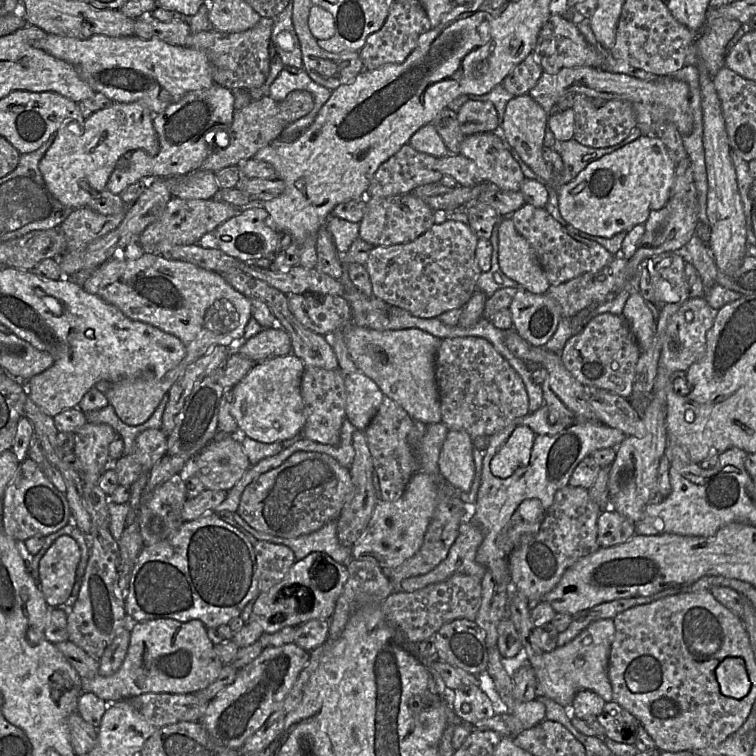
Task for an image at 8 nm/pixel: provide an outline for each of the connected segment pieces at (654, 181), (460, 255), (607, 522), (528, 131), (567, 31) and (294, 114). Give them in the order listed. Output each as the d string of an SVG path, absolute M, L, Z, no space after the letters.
M641 135L631 143L587 165L571 182L557 188L561 216L577 230L602 238L629 231L644 224L650 214L663 208L671 198L676 164L663 141L656 136Z
M449 218L441 224L435 223L411 242L374 247L364 264L371 281L372 296L421 318L436 318L444 312L463 308L476 292L482 273L475 258L477 242L478 237L466 222Z
M611 509L604 510L597 522L597 542L600 548L625 543L635 535L636 523Z
M528 94L514 96L507 103L504 116L499 126L499 133L505 139L508 146L518 153L523 162L541 178L548 187L548 193L554 180L552 164L547 164L543 159L544 137L547 129L549 114L543 107Z
M551 14L542 27L534 47L534 55L545 73L554 74L564 68L593 67L601 69L607 50L601 46L589 44L578 27L572 23L567 15Z
M295 90L282 101L275 101L264 95L253 99L241 109L234 109L233 121L227 128L229 143L226 147L215 147L202 163L201 170L216 172L222 168L239 165L251 159L263 147L275 143L289 124L308 114L314 105L314 99L306 90Z

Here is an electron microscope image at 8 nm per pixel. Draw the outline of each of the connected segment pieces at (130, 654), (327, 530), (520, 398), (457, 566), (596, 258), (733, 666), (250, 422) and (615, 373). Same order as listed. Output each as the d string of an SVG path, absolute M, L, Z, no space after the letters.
M146 620L137 622L130 630L129 646L118 670L110 676L82 677L82 692L92 692L106 702L149 692L187 694L215 681L223 665L201 621Z
M332 520L320 529L296 538L280 538L268 534L267 537L270 543L290 548L296 561L312 552L324 553L346 567L353 560L351 547L342 545L337 538L337 520Z
M484 338L442 339L436 353L435 378L441 423L449 430L466 431L472 439L490 437L529 414L529 398L521 377Z
M468 516L461 523L457 538L446 558L428 573L404 579L400 590L414 592L430 584L442 582L458 573L481 579L486 568L476 561L476 553L483 537L481 527Z
M526 203L512 213L511 219L518 233L534 249L550 285L558 285L583 274L600 271L615 257L597 242L569 233L545 208L536 208Z
M743 658L723 659L715 669L715 674L724 696L742 699L751 689L751 681Z
M294 354L275 357L256 363L250 371L233 387L231 415L234 418L238 433L262 443L282 442L302 431L306 422L306 408L301 396L301 380L305 365Z
M604 313L590 319L580 332L569 338L560 352L560 357L565 368L589 390L606 390L629 399L632 395L635 367L640 354L641 349L622 315Z

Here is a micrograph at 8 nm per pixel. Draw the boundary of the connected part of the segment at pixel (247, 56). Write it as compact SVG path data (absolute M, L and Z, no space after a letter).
M261 17L254 27L243 32L230 33L215 29L201 31L189 35L184 45L206 55L215 84L232 91L253 90L262 87L270 73L269 45L272 27L272 18Z

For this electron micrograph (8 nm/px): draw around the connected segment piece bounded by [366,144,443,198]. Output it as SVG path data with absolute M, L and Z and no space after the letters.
M408 144L403 145L379 166L370 181L366 198L410 194L419 186L440 182L443 174L436 169L437 160L437 157L419 152Z

